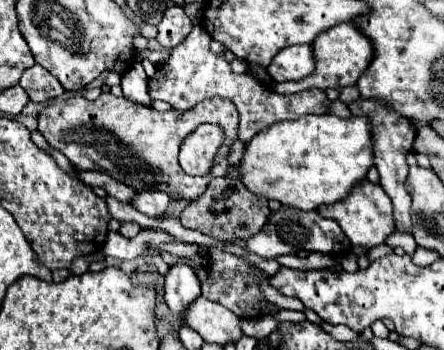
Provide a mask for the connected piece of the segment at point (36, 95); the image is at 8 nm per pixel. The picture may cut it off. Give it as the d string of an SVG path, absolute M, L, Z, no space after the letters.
M34 65L30 69L24 71L20 85L26 89L26 93L30 95L30 101L46 101L46 99L54 99L58 95L64 93L62 85L58 83L56 77L52 77L42 65Z

